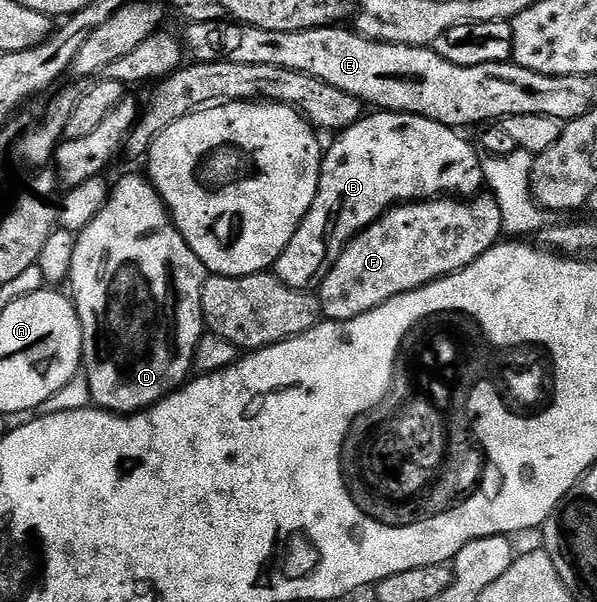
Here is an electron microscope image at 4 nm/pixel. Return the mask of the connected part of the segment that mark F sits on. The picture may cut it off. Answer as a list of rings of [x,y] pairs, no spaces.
[[[487,192],[467,200],[456,196],[441,196],[393,205],[376,222],[371,222],[367,228],[353,236],[344,245],[344,249],[335,255],[334,261],[319,279],[321,315],[329,322],[354,320],[386,304],[386,300],[394,296],[422,288],[448,274],[457,274],[459,270],[474,264],[478,256],[482,256],[491,246],[501,241],[501,224],[502,214],[498,204]]]

